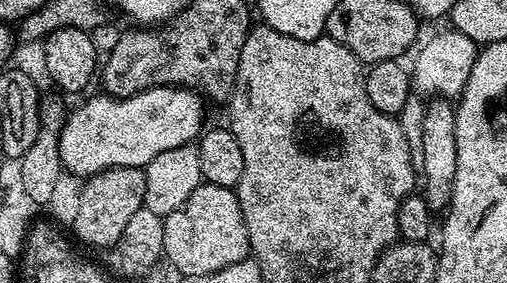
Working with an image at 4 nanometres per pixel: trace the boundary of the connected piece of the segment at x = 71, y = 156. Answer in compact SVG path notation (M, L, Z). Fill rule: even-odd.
M153 87L144 93L136 93L130 99L116 99L112 95L99 93L91 97L87 103L82 103L74 112L65 116L65 123L59 135L59 153L63 168L67 172L79 175L79 180L85 181L101 171L113 167L145 168L152 157L160 157L167 149L176 149L185 143L193 144L203 134L202 118L206 111L202 108L203 96L198 92L184 87Z

